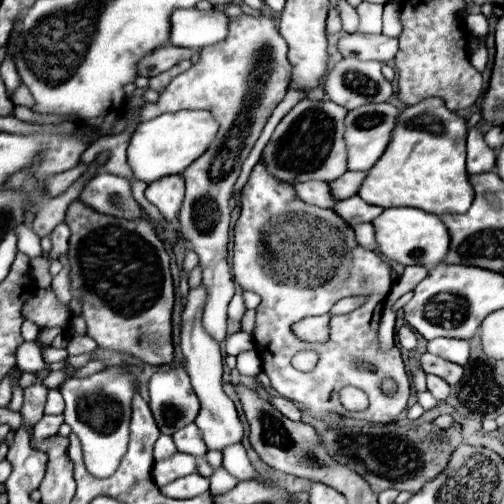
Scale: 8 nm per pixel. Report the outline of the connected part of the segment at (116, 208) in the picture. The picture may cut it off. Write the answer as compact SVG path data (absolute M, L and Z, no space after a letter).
M108 172L96 174L84 186L80 200L102 214L110 214L126 220L146 218L138 202L132 198L130 182L116 174L108 174Z

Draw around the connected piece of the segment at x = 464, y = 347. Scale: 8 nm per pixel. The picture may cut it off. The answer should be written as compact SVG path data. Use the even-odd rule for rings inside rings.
M436 338L428 342L428 352L456 362L460 366L464 366L468 362L468 354L470 354L470 344L468 340L448 340L448 338Z

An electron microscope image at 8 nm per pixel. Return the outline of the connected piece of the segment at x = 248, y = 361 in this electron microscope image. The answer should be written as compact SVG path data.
M256 350L240 352L236 356L236 360L238 360L238 366L236 368L238 368L238 372L242 376L258 376L262 372L262 360L260 360L260 356L258 356Z

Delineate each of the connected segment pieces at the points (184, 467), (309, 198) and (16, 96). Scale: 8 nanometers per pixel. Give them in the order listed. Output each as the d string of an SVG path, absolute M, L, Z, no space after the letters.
M174 454L168 460L160 460L152 468L152 478L158 486L164 486L176 478L196 474L198 472L198 458L188 456L188 454Z
M312 180L312 182L304 182L304 184L294 184L294 188L296 188L298 198L308 204L314 204L320 208L334 208L334 204L336 204L336 198L332 196L328 182Z
M20 84L20 86L12 92L10 98L12 98L14 104L22 104L22 106L28 106L28 108L34 104L34 100L32 100L32 96L30 96L30 92L28 92L28 88L26 88L24 84Z

